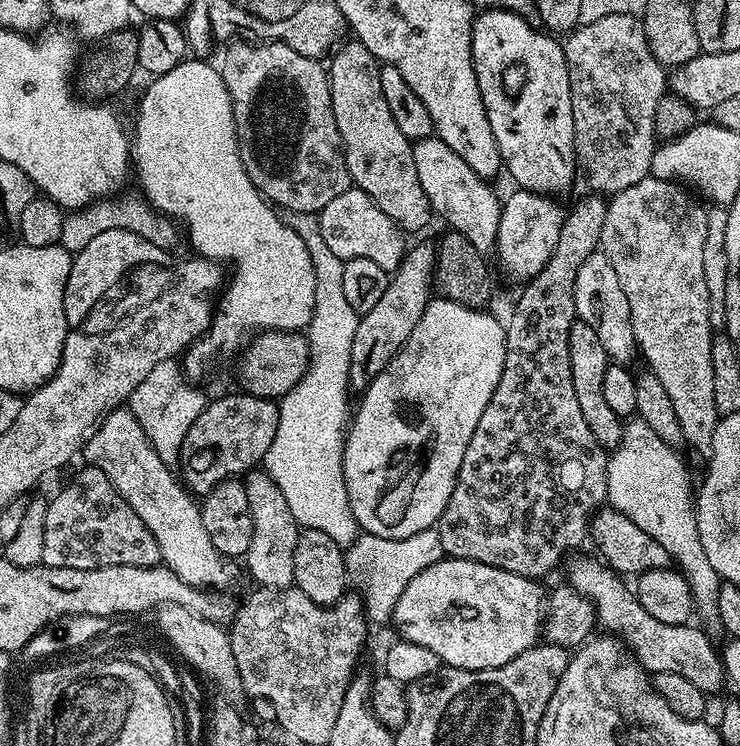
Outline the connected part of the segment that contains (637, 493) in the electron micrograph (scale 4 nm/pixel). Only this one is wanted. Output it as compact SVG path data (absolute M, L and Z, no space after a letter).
M639 418L629 419L624 424L622 442L608 458L607 503L630 518L638 530L646 530L654 542L666 546L675 567L688 580L695 607L712 618L716 614L716 599L722 581L714 566L710 566L706 550L702 550L696 529L694 486L688 482L688 472L676 452L679 451L673 445L662 442L662 438L654 438L654 430L650 430L646 422Z

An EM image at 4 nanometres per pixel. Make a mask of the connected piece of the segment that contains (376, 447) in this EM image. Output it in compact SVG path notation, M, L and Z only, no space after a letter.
M441 296L433 297L428 301L420 322L416 324L412 334L401 347L400 351L393 356L389 364L377 374L376 377L364 389L359 397L360 409L355 409L350 420L350 427L347 429L344 438L344 481L346 482L346 494L350 498L350 510L354 514L357 527L364 532L372 533L382 538L408 538L418 534L419 530L435 527L441 518L454 490L454 482L458 478L458 470L462 466L462 457L466 452L466 446L470 442L470 434L478 424L486 405L493 397L497 389L498 381L502 376L502 366L505 365L505 325L490 315L489 311L473 309L462 306L453 300Z

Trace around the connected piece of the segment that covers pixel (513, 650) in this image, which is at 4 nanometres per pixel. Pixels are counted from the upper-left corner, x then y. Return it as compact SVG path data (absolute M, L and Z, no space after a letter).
M445 558L410 580L394 606L394 625L403 639L438 654L441 665L462 670L506 666L522 650L536 647L546 615L546 588L539 579L519 576L473 560Z

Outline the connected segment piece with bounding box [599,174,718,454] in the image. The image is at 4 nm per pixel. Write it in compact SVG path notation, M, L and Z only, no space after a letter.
M651 174L634 186L627 187L626 190L617 192L615 196L608 200L606 210L606 223L602 225L602 238L600 239L599 251L606 254L610 266L614 266L614 274L618 274L618 282L622 285L622 291L626 294L626 302L630 302L630 322L634 326L634 338L639 355L644 356L647 371L653 372L662 382L666 394L670 397L670 402L674 406L674 415L678 417L678 426L684 435L684 444L692 447L696 452L711 453L714 442L714 430L716 429L716 407L714 406L714 369L710 362L710 346L714 329L710 322L710 310L708 309L708 291L706 290L706 274L702 270L702 250L706 243L706 226L708 225L708 208L700 205L699 199L692 200L692 195L687 189L678 185L675 181L656 179Z

